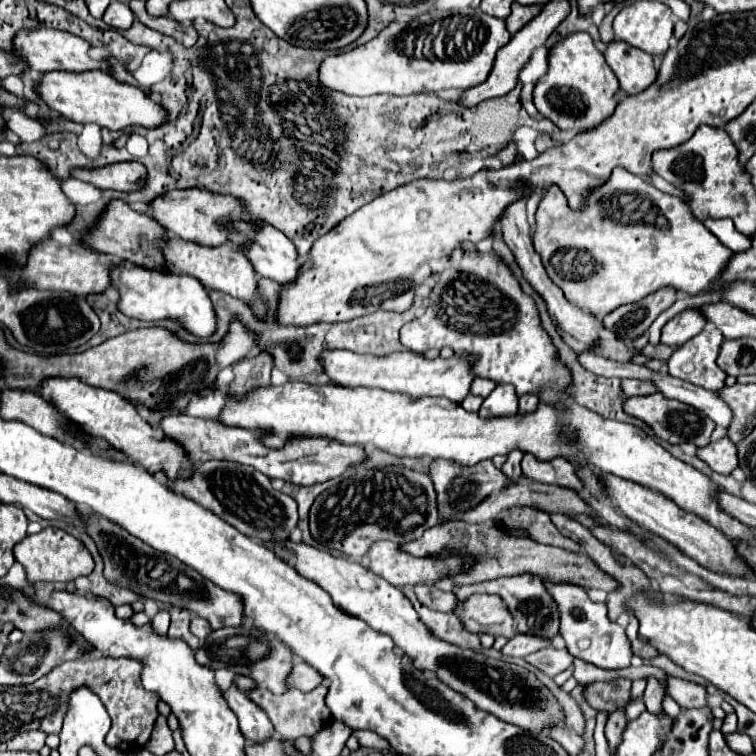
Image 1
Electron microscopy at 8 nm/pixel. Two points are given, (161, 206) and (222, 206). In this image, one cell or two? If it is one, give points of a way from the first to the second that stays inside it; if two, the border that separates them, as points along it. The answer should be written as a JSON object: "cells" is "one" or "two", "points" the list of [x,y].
{"cells":"one","points":[[202,205]]}

